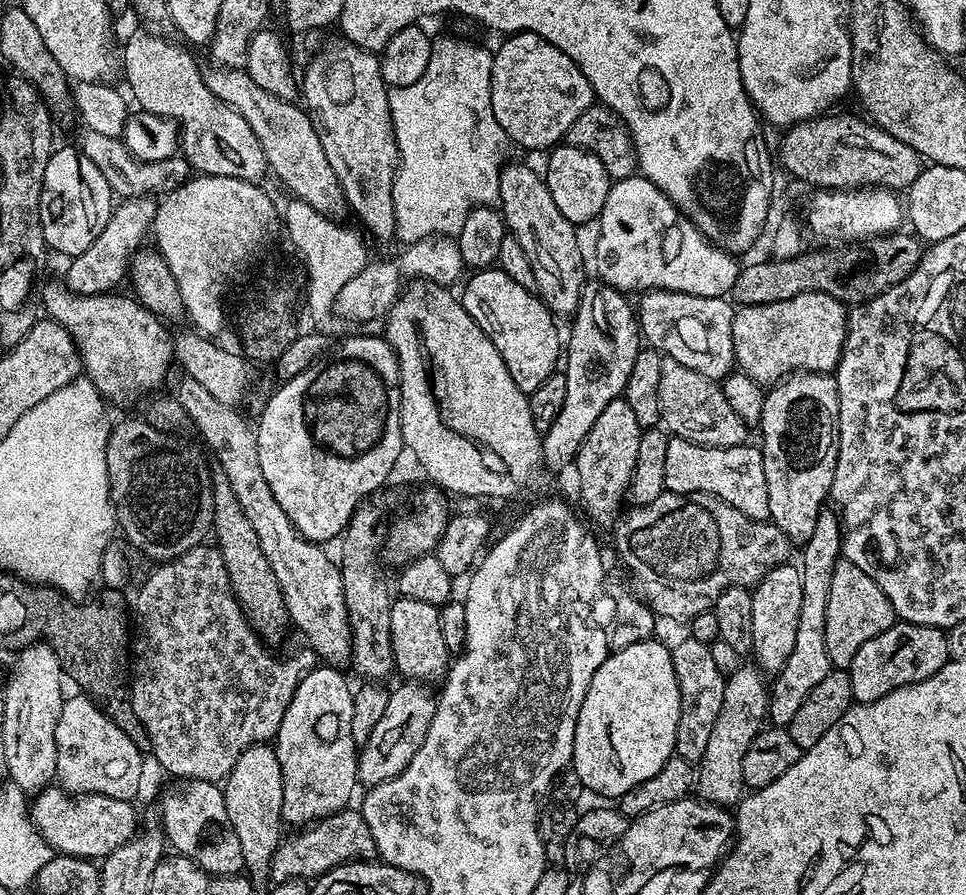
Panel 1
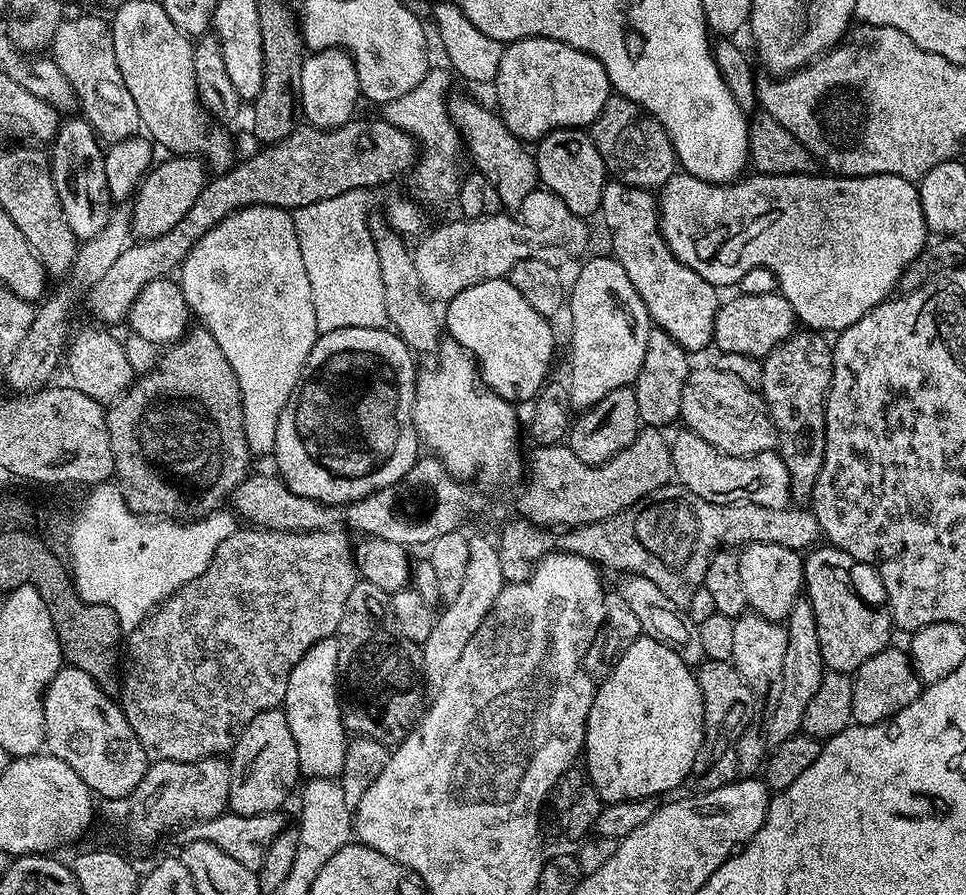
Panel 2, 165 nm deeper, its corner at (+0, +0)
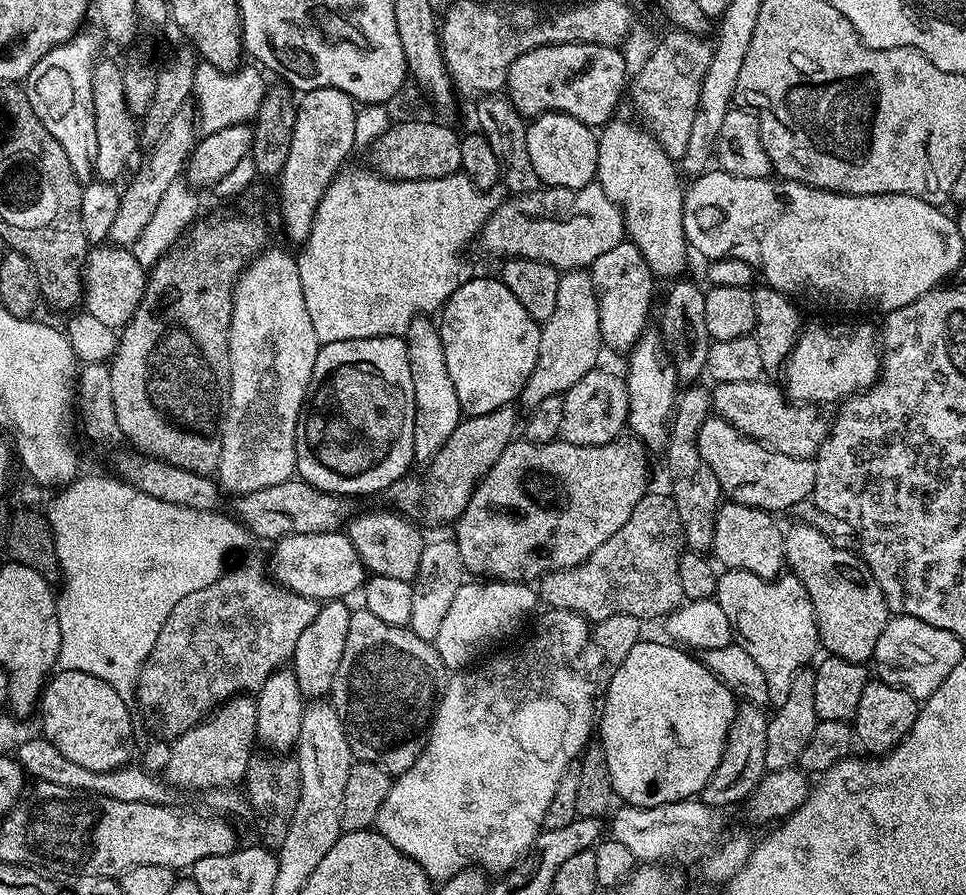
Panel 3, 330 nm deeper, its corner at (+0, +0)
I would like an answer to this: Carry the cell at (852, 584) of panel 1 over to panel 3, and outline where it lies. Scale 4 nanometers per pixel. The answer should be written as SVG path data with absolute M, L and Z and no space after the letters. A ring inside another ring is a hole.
M803 522L793 525L784 533L784 559L791 575L797 576L806 586L806 594L810 594L823 651L855 664L871 661L874 646L878 646L878 638L890 619L878 582L855 551L834 546L814 526Z

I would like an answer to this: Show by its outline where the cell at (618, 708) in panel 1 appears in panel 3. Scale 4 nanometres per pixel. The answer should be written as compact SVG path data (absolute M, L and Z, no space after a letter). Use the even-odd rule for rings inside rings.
M648 638L641 639L640 643L634 646L634 650L630 650L630 654L626 654L622 666L618 666L609 675L612 677L609 678L608 689L604 692L604 705L601 703L598 708L598 747L604 751L606 770L610 770L610 782L612 783L613 793L619 799L621 796L624 799L621 801L625 805L634 808L653 808L659 804L669 804L670 802L691 800L699 797L704 791L706 782L710 782L714 770L718 768L718 762L722 758L722 750L726 746L728 731L736 720L738 700L734 695L733 689L729 688L727 684L723 684L697 657L695 660L692 657L695 655L691 651L685 650L672 642L663 643L659 644L658 641L648 640Z

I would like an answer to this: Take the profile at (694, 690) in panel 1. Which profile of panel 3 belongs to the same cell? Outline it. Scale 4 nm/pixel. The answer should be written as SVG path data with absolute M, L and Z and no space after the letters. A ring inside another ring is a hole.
M741 703L736 710L736 720L730 726L726 746L722 750L722 758L718 768L706 782L702 799L705 804L717 810L725 810L731 804L743 805L760 784L761 778L766 775L766 730L769 717L764 716L765 709L759 704Z

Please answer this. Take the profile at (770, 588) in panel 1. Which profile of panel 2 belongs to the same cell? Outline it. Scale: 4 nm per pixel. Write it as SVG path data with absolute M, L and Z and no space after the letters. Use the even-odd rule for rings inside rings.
M754 542L739 549L736 562L748 608L767 620L787 621L790 610L804 587L804 556L797 549L781 544Z

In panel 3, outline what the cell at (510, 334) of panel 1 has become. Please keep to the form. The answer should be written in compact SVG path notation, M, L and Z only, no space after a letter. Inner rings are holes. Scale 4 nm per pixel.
M499 278L465 279L445 302L438 327L442 350L446 350L446 370L454 390L458 390L465 417L490 414L490 410L512 404L519 397L538 358L541 325L526 314L518 298L506 290Z

